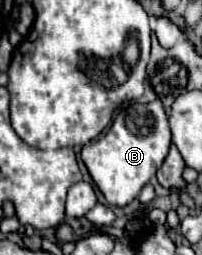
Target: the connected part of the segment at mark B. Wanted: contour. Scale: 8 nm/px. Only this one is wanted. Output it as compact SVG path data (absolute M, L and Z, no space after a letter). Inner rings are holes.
M159 99L147 105L133 103L115 117L111 129L105 135L83 145L81 159L99 191L105 195L107 203L113 207L125 207L139 195L143 185L155 177L169 151L169 143L171 131Z

